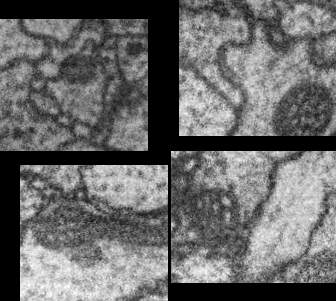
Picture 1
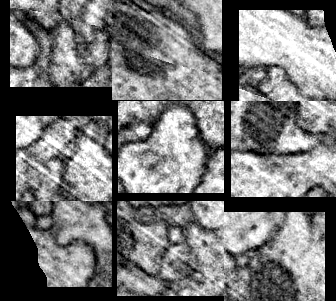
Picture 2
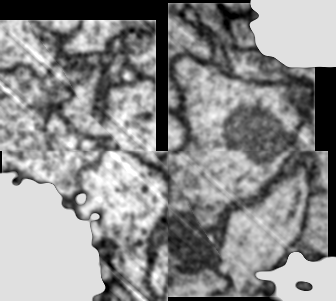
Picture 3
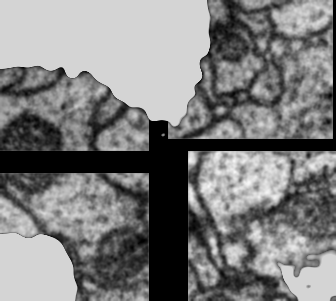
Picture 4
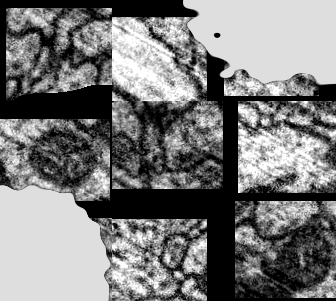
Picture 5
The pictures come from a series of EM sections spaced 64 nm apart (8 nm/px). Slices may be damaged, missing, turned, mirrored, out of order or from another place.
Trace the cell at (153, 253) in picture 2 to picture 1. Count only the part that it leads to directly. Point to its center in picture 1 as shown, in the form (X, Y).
(80, 91)

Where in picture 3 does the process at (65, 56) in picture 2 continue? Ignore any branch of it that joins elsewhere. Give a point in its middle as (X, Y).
(247, 35)

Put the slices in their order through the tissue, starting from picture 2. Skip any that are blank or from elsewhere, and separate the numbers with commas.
2, 3, 4, 5, 1

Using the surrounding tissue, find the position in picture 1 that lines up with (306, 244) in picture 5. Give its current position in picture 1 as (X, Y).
(211, 229)

